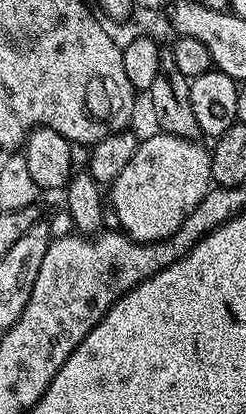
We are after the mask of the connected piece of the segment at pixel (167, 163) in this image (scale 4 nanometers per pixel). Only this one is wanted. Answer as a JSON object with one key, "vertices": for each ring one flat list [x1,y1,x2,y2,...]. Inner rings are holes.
{"vertices":[[154,133,146,140,145,138,140,142,138,149,133,153,129,165,125,165,125,169,121,169,121,173,109,185,109,207,115,210,115,219,118,226,121,228,123,234,131,239,136,239,138,243,156,243,162,239,169,239,173,233,177,233,177,229,181,225,181,221,185,221,185,217,189,213,193,213,193,209,197,209,197,205,201,205,201,201,207,196,208,191,211,190,213,184,211,182,211,153,205,146,202,147,202,142,194,139,186,139,185,137,177,137,176,135,165,135,162,133]]}

